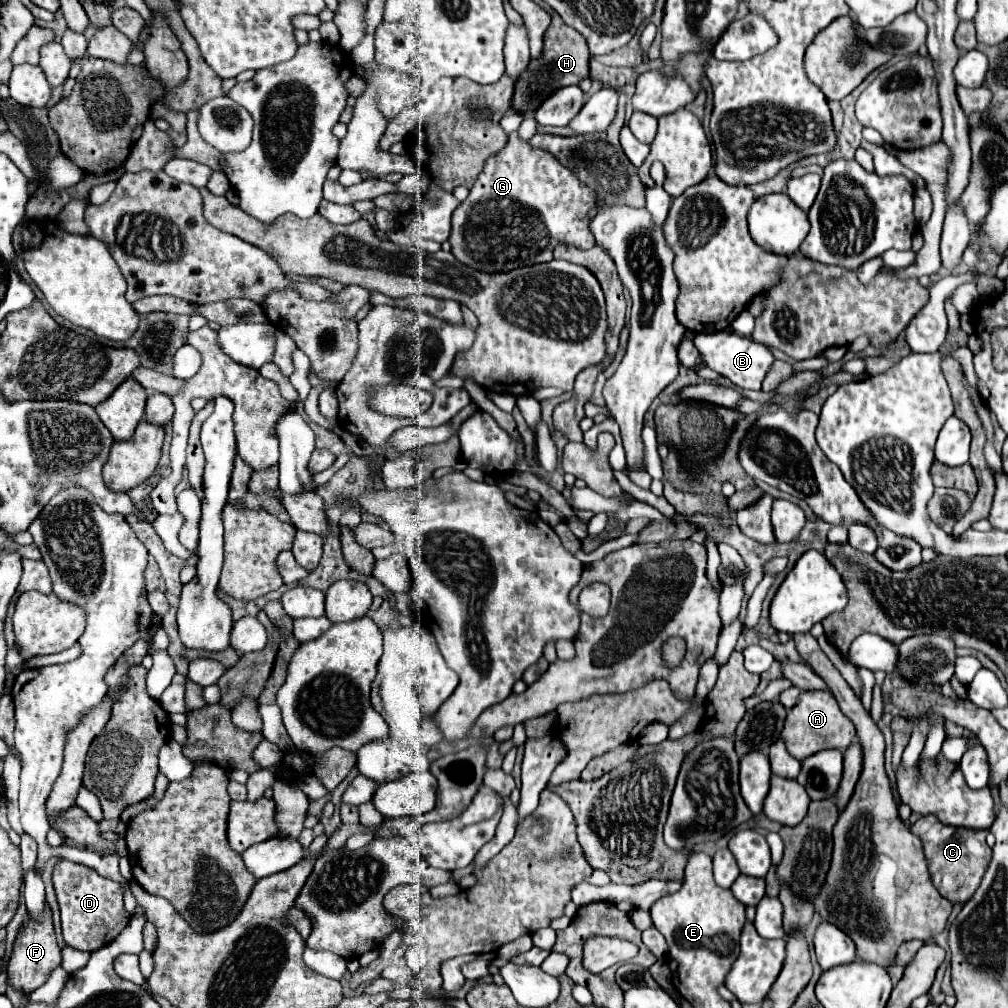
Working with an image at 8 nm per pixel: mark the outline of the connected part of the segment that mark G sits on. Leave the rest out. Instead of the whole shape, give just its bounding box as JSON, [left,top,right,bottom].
[449,132,597,274]

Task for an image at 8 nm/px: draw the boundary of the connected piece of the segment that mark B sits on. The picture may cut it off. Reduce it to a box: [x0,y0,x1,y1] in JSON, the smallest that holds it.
[693,332,775,390]

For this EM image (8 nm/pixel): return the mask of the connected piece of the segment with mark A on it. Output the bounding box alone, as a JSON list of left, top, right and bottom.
[781,690,855,760]

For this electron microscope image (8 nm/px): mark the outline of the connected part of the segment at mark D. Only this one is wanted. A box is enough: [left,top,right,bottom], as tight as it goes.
[53,860,129,952]

